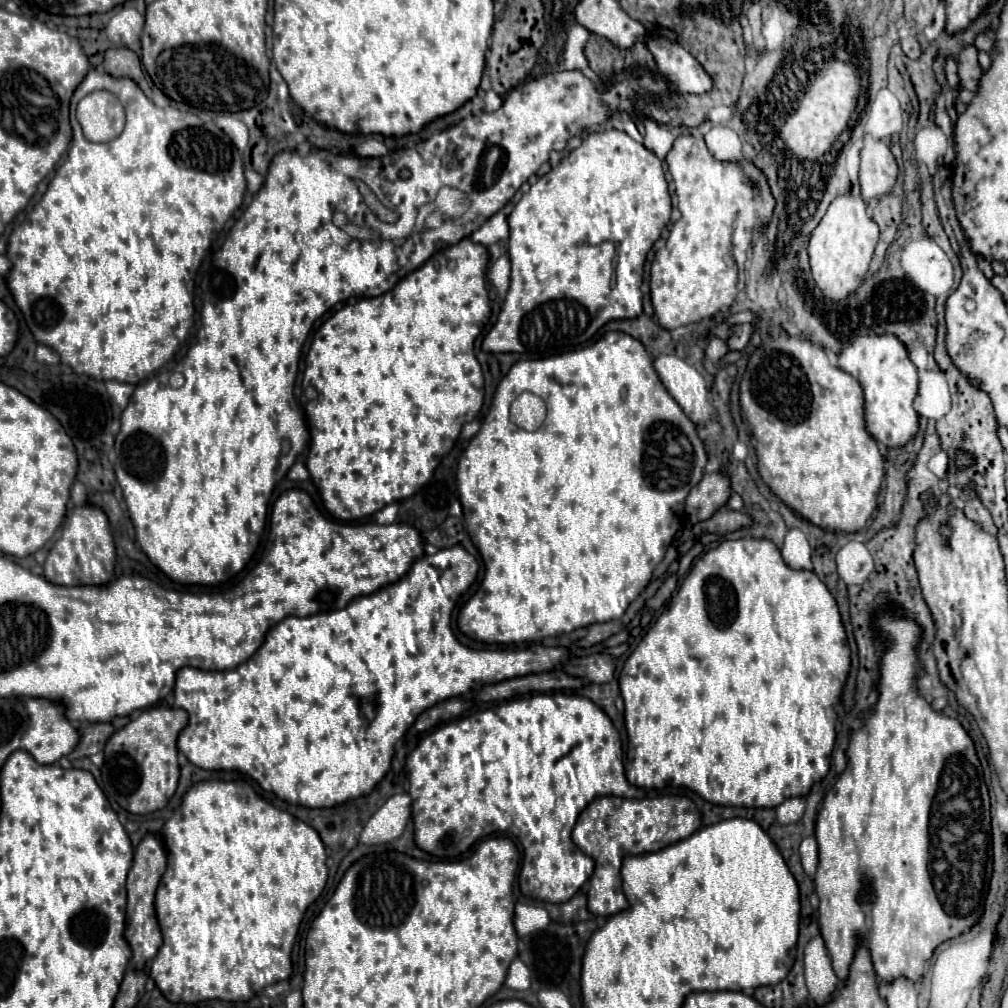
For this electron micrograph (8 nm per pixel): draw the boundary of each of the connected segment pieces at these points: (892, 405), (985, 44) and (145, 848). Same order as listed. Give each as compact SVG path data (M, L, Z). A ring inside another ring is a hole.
M858 337L838 355L838 367L858 379L864 391L864 419L872 439L892 449L908 445L918 435L920 423L918 413L914 411L918 371L906 353L906 347L896 337Z
M988 31L988 33L980 35L980 37L976 39L976 47L978 47L980 51L992 53L992 51L994 51L994 47L996 47L996 39L992 37L992 31Z
M150 833L136 847L134 865L128 871L128 883L126 883L126 889L128 889L126 941L128 941L130 949L132 949L134 963L136 963L138 969L142 969L146 965L146 961L152 959L158 953L158 947L162 945L162 931L160 931L160 925L158 925L158 919L156 919L154 897L156 897L156 889L158 889L158 883L160 883L164 871L166 871L166 849L164 849L164 843L162 843L160 837Z

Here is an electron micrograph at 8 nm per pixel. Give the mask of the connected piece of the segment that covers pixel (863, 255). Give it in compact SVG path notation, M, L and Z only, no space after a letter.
M854 195L836 197L810 239L810 269L824 297L832 301L848 299L868 273L868 265L878 243L878 225L866 215L866 203Z

